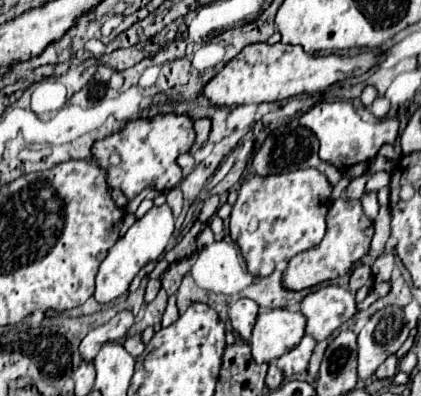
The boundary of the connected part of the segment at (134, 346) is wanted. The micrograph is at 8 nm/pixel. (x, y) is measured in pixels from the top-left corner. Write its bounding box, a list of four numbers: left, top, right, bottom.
[124,336,144,358]

